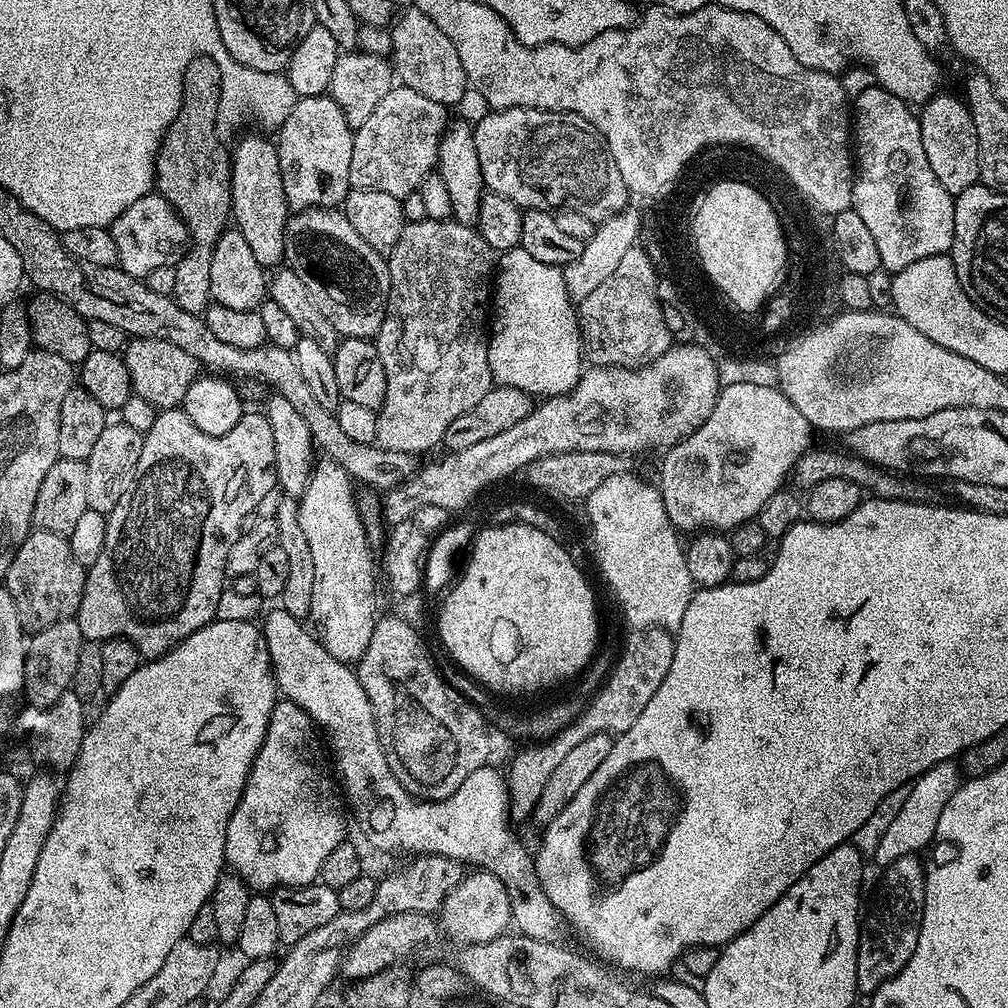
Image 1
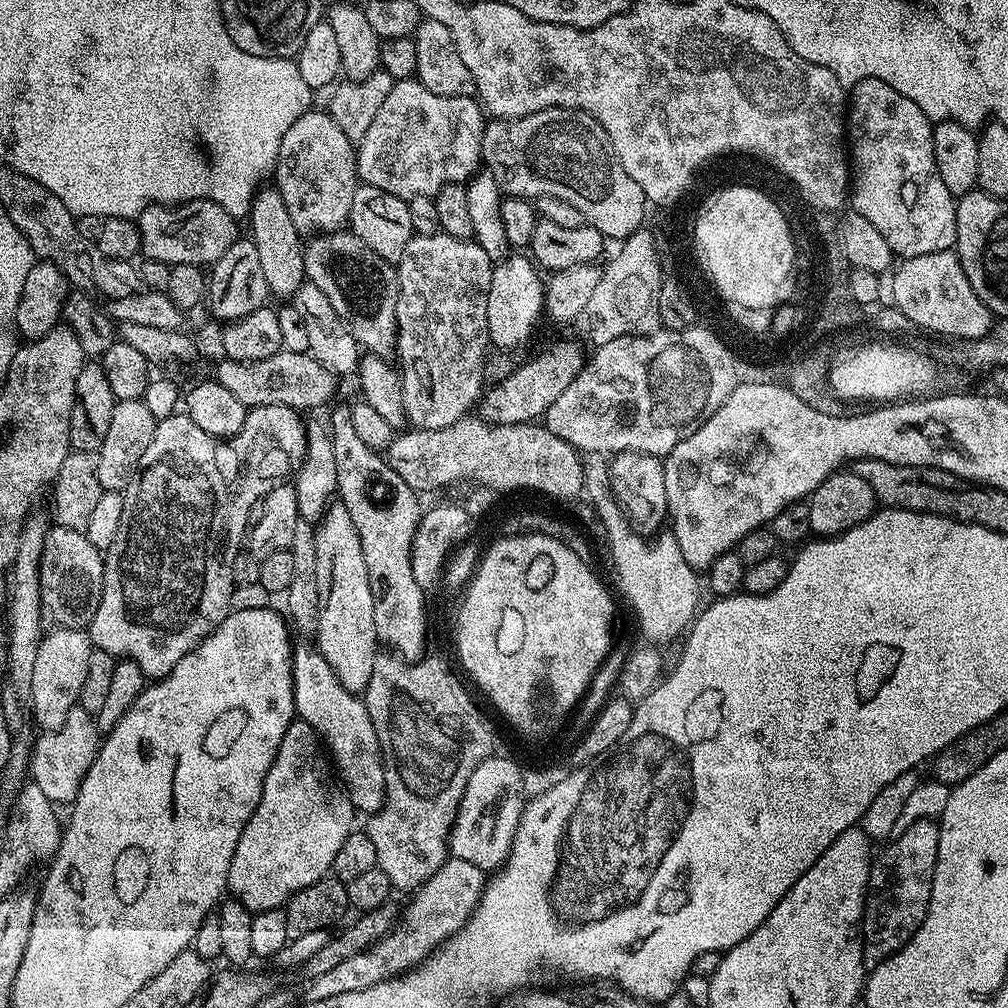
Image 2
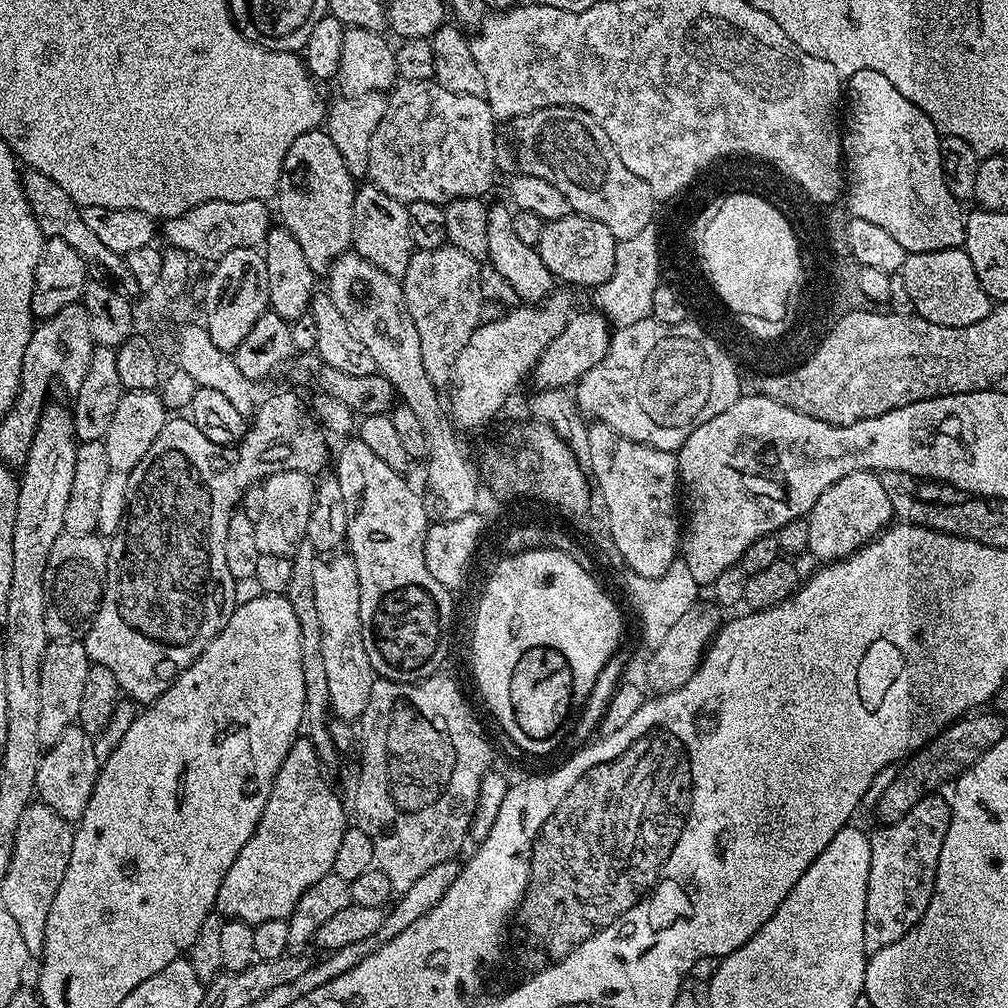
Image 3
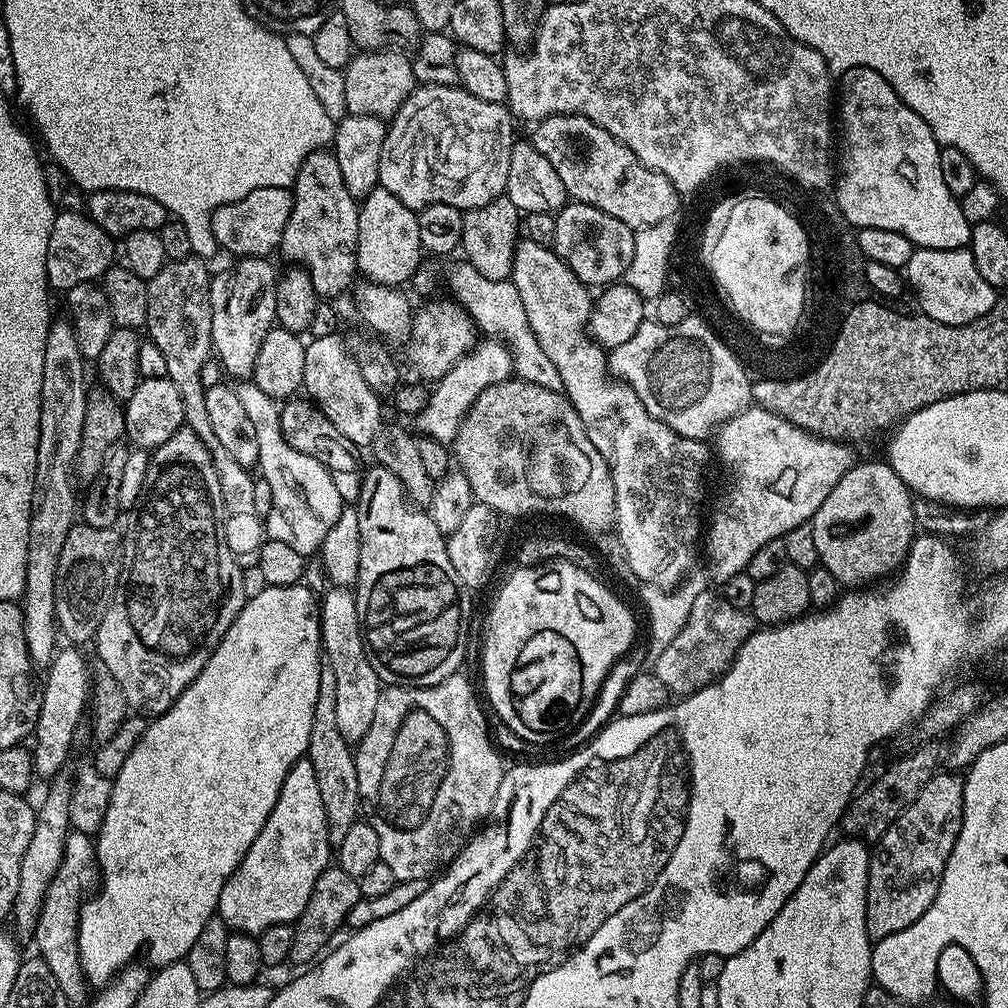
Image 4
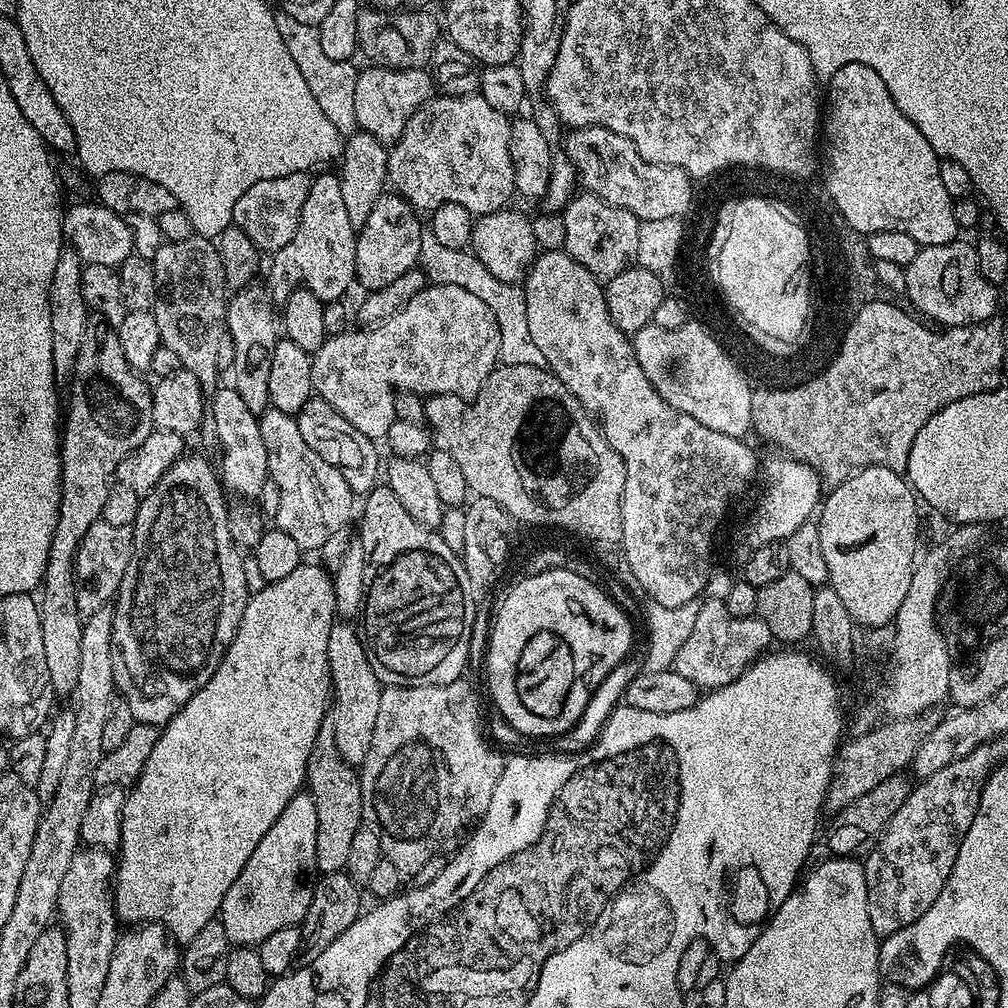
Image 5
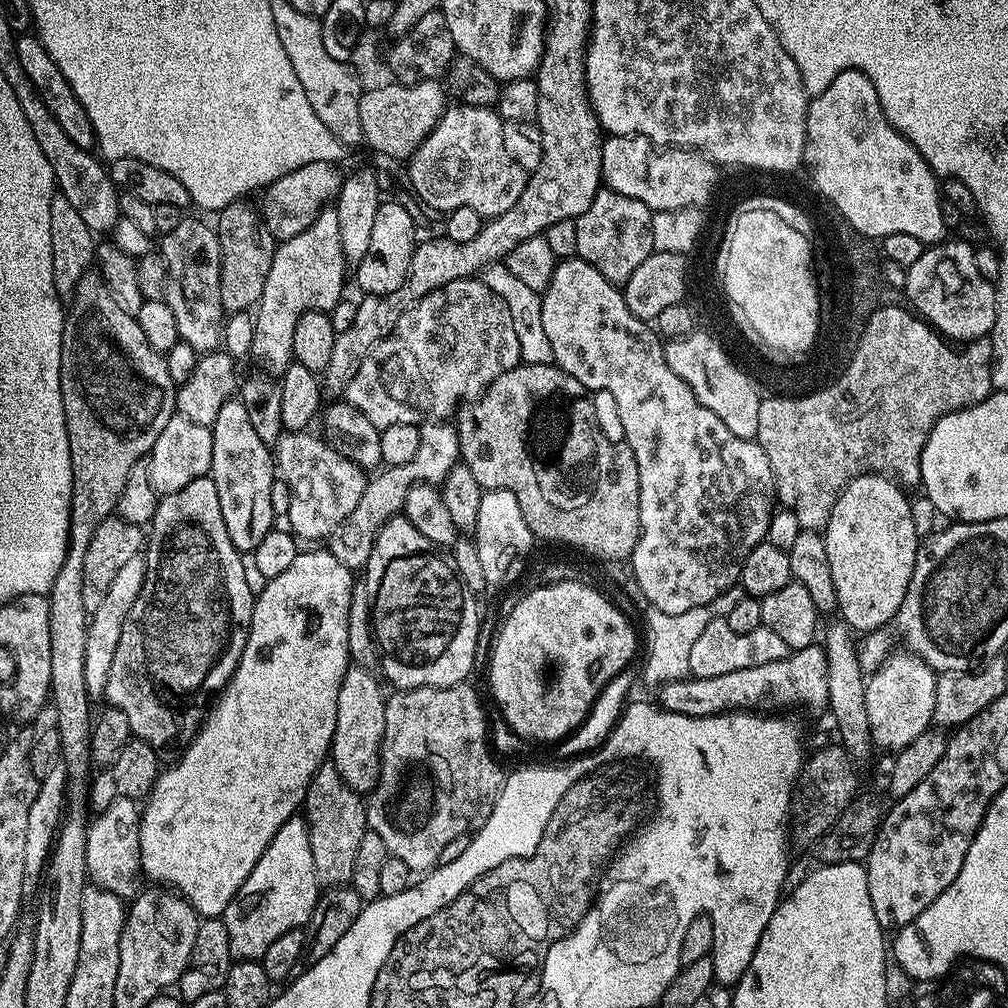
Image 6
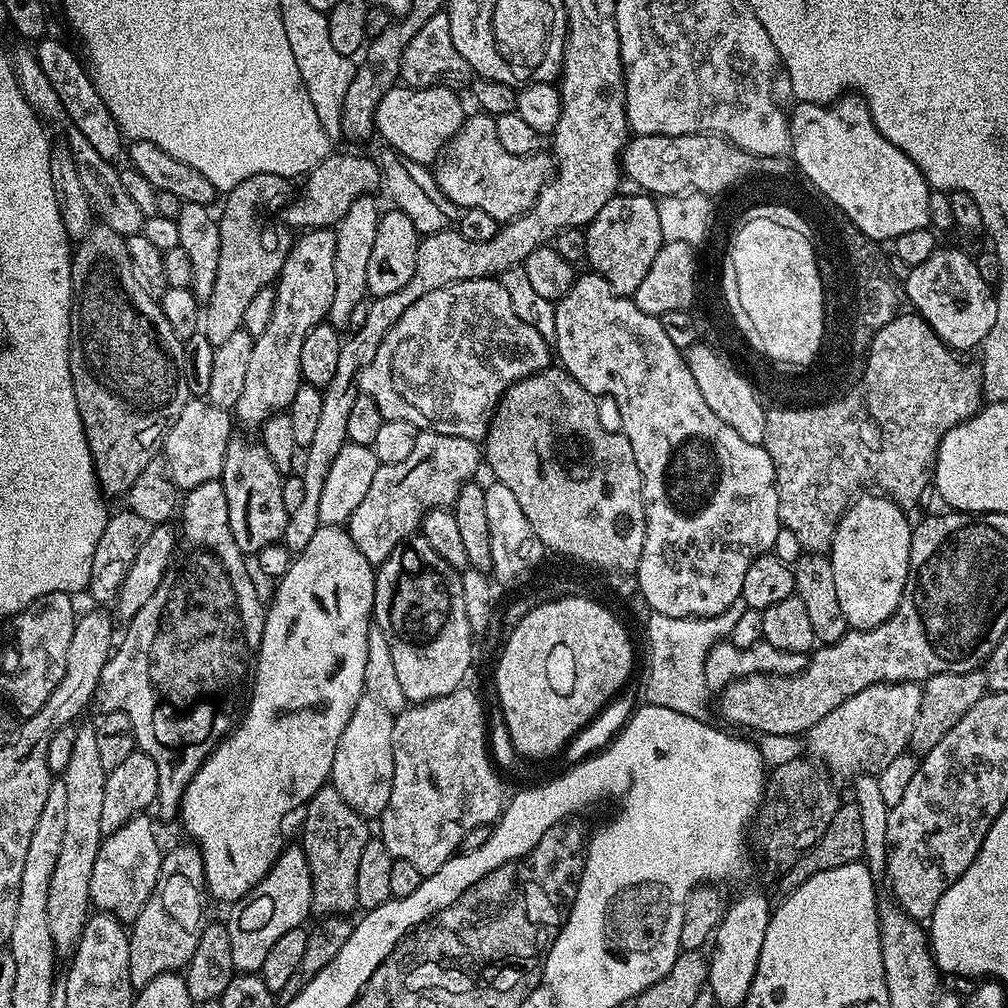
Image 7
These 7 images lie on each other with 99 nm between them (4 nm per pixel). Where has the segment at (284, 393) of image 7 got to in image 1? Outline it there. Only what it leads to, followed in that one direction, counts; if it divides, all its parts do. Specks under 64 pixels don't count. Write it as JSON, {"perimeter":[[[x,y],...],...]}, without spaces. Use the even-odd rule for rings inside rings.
{"perimeter":[[[331,95],[301,96],[290,118],[275,137],[276,153],[280,159],[282,190],[286,190],[289,209],[336,208],[343,205],[350,191],[350,154],[354,130],[346,122],[340,107]]]}

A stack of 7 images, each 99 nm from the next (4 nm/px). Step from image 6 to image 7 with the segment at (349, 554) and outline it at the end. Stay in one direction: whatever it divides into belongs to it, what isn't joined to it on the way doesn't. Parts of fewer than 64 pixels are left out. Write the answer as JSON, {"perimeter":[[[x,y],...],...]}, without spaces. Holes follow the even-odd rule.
{"perimeter":[[[421,431],[418,442],[414,442],[414,451],[403,462],[382,464],[374,474],[374,482],[370,482],[370,490],[366,490],[366,498],[358,502],[358,510],[349,518],[346,531],[354,546],[366,558],[378,566],[383,560],[391,558],[393,552],[401,547],[409,538],[417,535],[424,515],[432,508],[448,508],[455,505],[458,494],[465,484],[473,479],[476,467],[481,467],[482,452],[477,441],[466,438],[454,438],[437,432]]]}

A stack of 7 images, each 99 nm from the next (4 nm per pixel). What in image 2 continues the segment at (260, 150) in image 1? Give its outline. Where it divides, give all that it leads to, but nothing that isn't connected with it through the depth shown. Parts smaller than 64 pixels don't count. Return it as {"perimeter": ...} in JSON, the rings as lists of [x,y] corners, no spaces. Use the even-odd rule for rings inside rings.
{"perimeter":[[[261,186],[256,189],[256,197],[252,199],[252,205],[248,210],[246,223],[252,227],[250,239],[254,250],[258,250],[258,263],[262,265],[262,274],[266,277],[266,286],[273,297],[284,296],[290,298],[298,290],[298,286],[305,283],[304,274],[304,244],[302,234],[290,222],[290,214],[286,210],[286,202],[282,202],[282,194],[275,186]]]}

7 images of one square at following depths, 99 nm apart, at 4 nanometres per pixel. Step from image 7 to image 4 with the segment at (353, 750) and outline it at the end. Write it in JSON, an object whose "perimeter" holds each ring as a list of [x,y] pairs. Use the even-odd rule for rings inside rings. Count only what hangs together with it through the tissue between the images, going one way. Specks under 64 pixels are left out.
{"perimeter":[[[335,586],[329,587],[329,592],[325,594],[324,600],[319,601],[318,604],[318,615],[320,618],[320,642],[322,645],[323,655],[326,657],[326,666],[330,670],[334,670],[334,695],[336,703],[336,712],[338,713],[338,730],[342,730],[342,738],[349,742],[358,742],[366,734],[366,730],[370,730],[370,722],[374,722],[374,710],[378,707],[378,698],[382,691],[382,682],[378,678],[378,674],[374,670],[374,666],[368,660],[368,650],[364,642],[364,632],[362,627],[360,628],[360,612],[362,616],[362,608],[358,603],[358,596],[352,588],[338,588]]]}

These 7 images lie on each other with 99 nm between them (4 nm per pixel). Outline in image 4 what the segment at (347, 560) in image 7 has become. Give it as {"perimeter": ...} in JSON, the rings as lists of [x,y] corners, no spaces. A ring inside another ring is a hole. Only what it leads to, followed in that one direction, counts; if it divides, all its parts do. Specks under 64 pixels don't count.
{"perimeter":[[[301,582],[290,586],[266,587],[258,597],[245,599],[244,609],[236,615],[198,678],[194,678],[194,682],[186,686],[186,690],[174,701],[170,710],[155,717],[145,727],[142,738],[134,746],[134,750],[130,750],[130,758],[122,762],[122,770],[118,770],[112,780],[106,818],[102,818],[100,831],[94,836],[100,893],[93,900],[85,899],[80,905],[80,924],[86,926],[92,923],[93,940],[88,944],[88,932],[84,926],[76,929],[76,949],[80,952],[80,966],[84,969],[84,978],[89,985],[108,984],[117,972],[135,961],[132,959],[143,948],[148,951],[147,963],[152,966],[173,964],[187,957],[190,946],[194,946],[198,934],[202,934],[202,926],[206,926],[206,922],[216,912],[222,886],[226,886],[233,867],[240,864],[242,858],[246,858],[246,850],[250,850],[254,838],[258,838],[262,826],[266,826],[266,818],[270,818],[270,810],[274,810],[274,802],[278,802],[278,794],[282,790],[282,784],[286,782],[286,774],[290,774],[294,762],[305,759],[322,667],[318,600],[312,596],[315,596],[313,589]]]}

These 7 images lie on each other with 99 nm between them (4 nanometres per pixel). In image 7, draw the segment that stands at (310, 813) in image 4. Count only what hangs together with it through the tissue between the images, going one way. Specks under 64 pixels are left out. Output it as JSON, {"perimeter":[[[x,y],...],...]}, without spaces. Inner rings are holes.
{"perimeter":[[[285,847],[266,878],[262,878],[260,885],[251,889],[247,896],[248,901],[237,910],[236,917],[227,921],[230,954],[237,973],[256,974],[262,962],[266,962],[266,954],[270,954],[274,942],[289,930],[301,927],[312,912],[312,879],[303,847]]]}

